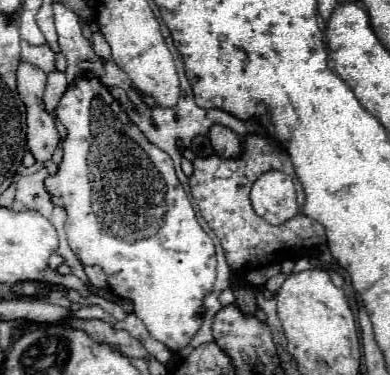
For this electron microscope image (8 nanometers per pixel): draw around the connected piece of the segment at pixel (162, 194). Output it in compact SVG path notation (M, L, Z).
M79 78L77 82L73 82L73 86L63 94L59 106L57 106L57 118L59 122L67 128L67 138L63 142L63 160L59 164L59 172L53 174L53 176L47 176L45 180L45 186L49 190L49 194L53 196L53 204L57 206L63 206L67 210L67 222L65 222L65 232L67 232L67 240L69 240L69 246L71 250L75 252L75 256L79 258L81 264L95 264L99 268L103 268L103 272L107 274L107 284L109 288L125 298L125 300L131 300L133 302L133 314L145 324L145 328L149 330L151 338L163 342L169 350L177 352L181 348L185 348L191 338L199 332L201 324L203 324L203 314L199 312L201 306L203 306L203 300L205 296L213 290L213 284L215 284L215 268L217 268L217 260L215 260L215 246L213 246L213 240L203 232L203 228L199 226L197 218L195 218L195 212L193 212L193 206L181 186L181 182L177 180L175 176L175 168L173 168L173 162L169 158L169 154L165 154L163 150L159 150L157 146L153 146L145 136L143 132L129 120L129 116L121 110L121 104L109 94L109 90L101 84L101 82L93 82L93 78Z

